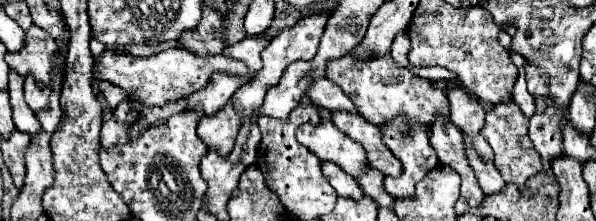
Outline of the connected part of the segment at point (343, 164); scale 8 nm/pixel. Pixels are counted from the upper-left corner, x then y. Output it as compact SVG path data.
M320 110L322 124L302 124L296 132L296 138L302 146L306 146L320 162L334 162L354 180L362 178L368 172L366 152L360 144L354 144L346 134L336 132L334 124L330 124L330 112Z

